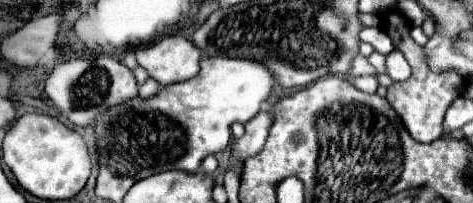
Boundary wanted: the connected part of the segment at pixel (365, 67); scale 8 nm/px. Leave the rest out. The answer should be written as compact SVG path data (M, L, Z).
M358 54L352 62L352 68L350 68L350 76L360 76L360 74L376 74L376 68L368 62L368 58L364 58L362 54Z

